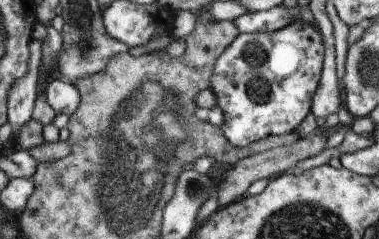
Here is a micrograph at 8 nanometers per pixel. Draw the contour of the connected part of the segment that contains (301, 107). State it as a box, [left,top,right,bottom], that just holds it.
[209,20,324,148]

